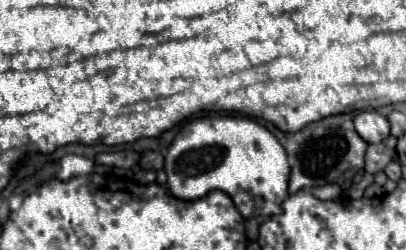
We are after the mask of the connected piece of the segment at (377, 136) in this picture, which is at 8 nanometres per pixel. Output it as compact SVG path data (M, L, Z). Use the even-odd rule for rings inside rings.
M365 110L355 116L355 130L365 142L383 142L389 136L389 120L375 110Z

